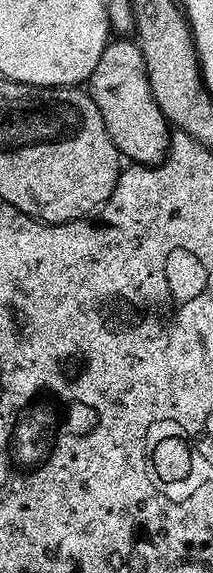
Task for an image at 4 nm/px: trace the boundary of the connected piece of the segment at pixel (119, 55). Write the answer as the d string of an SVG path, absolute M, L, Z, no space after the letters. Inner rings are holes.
M116 37L108 42L102 57L98 57L98 65L94 65L90 94L98 105L98 113L102 113L102 121L106 121L106 133L110 133L110 141L114 141L114 145L125 160L151 165L160 162L167 155L170 124L154 97L154 89L146 73L146 61L142 61L140 46L135 41L128 37Z

